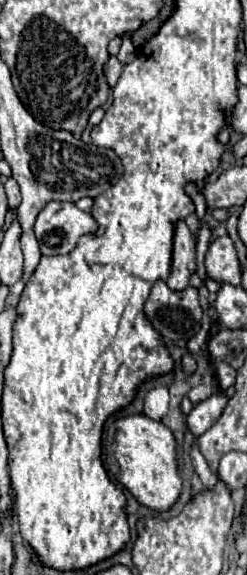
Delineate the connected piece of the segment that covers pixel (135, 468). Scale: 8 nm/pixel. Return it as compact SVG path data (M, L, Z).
M143 414L121 418L111 428L105 452L107 452L105 460L107 468L137 498L139 504L155 512L167 512L179 500L183 480L177 468L177 442L173 432L165 424L151 420Z

